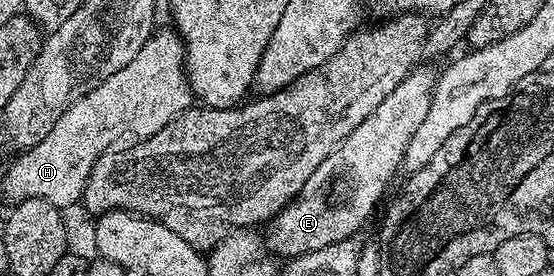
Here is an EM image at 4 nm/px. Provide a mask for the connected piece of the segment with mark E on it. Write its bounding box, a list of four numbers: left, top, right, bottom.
[265,63,436,259]

